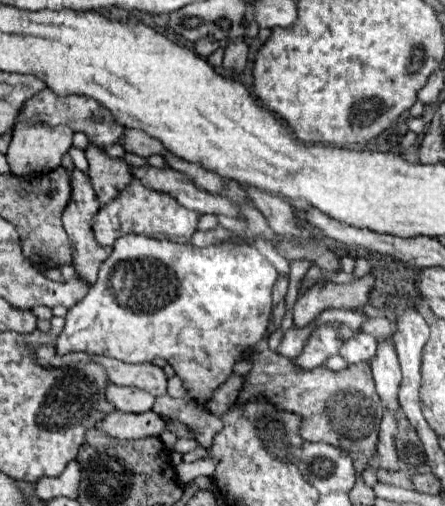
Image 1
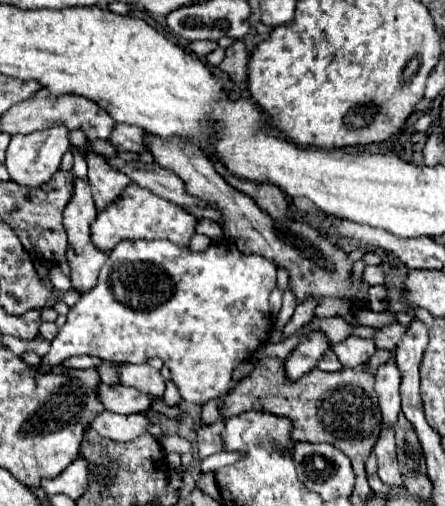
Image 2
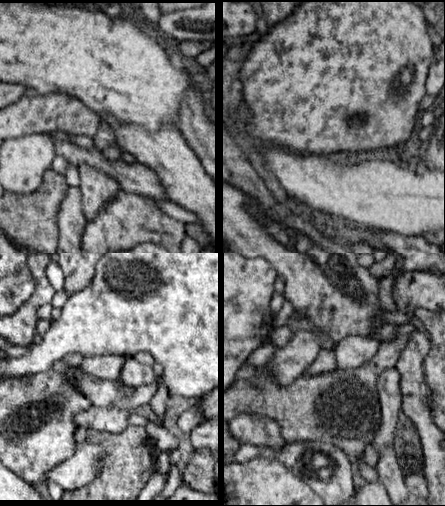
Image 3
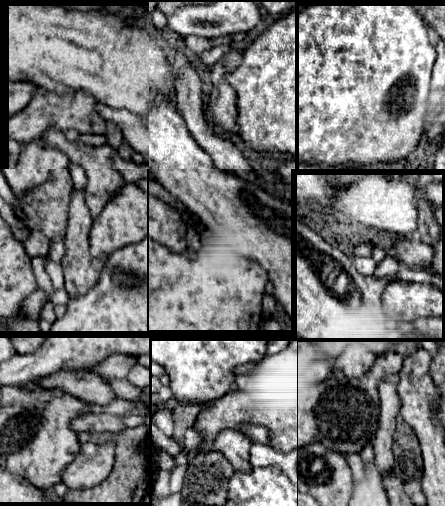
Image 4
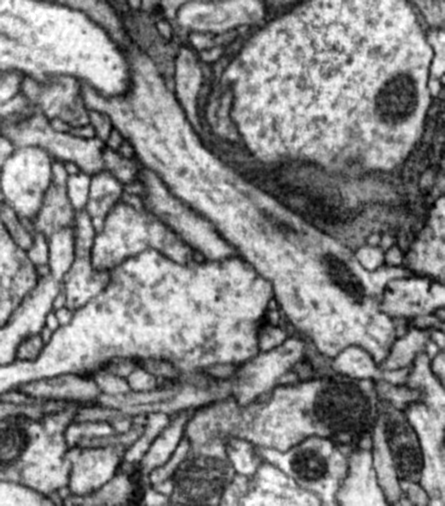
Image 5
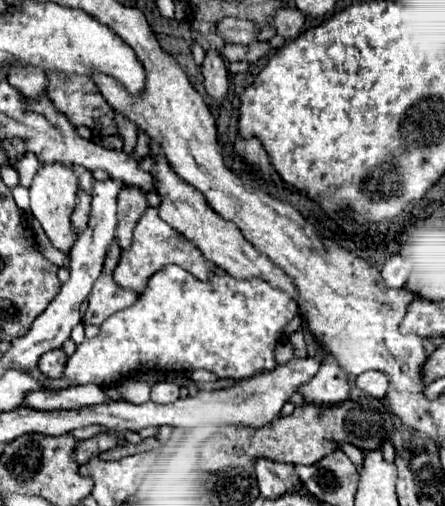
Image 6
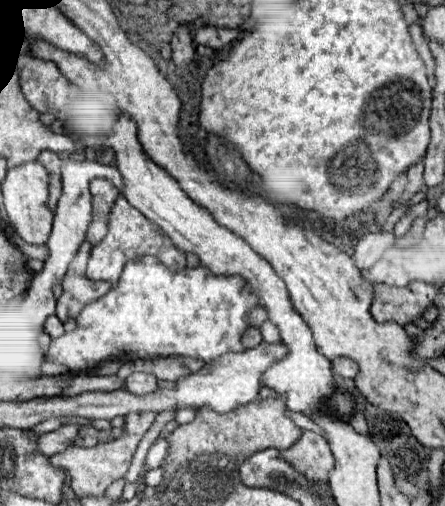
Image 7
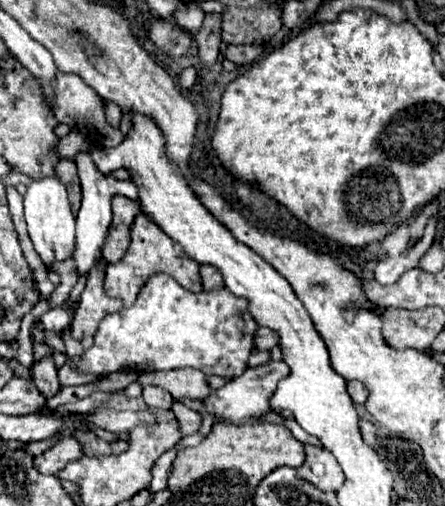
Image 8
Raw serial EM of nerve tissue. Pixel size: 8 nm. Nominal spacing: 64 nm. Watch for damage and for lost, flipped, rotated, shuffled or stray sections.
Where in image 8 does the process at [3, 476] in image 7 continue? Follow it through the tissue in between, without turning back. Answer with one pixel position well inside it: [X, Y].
[4, 504]

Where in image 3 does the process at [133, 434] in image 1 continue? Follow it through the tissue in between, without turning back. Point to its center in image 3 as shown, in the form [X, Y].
[107, 420]

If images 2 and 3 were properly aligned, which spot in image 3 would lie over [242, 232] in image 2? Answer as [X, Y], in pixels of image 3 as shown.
[240, 234]

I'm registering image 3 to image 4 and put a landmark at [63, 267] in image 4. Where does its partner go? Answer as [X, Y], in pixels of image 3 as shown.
[60, 268]

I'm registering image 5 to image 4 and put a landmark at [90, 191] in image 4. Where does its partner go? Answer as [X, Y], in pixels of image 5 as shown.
[92, 198]

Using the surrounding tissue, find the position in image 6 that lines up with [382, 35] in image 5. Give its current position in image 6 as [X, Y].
[413, 53]

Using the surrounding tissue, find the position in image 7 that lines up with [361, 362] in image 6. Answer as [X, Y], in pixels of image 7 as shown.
[337, 345]

